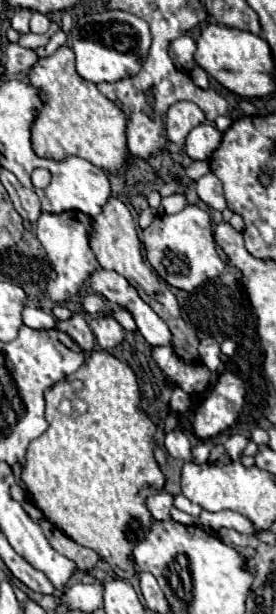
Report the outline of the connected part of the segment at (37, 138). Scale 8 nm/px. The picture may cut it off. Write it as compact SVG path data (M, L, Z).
M63 45L53 55L39 57L29 71L29 83L43 93L43 103L31 125L31 143L39 157L65 159L77 155L111 173L127 169L125 115L113 101L97 91L95 83L79 77L71 47Z

